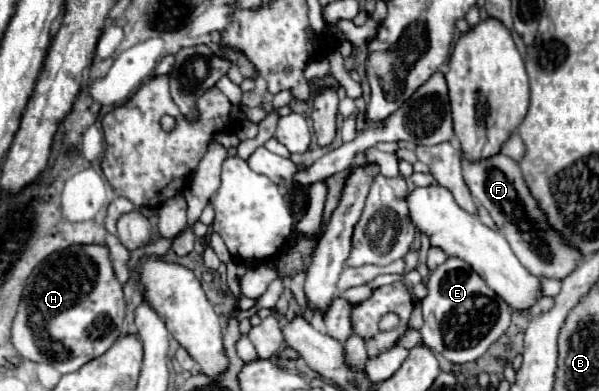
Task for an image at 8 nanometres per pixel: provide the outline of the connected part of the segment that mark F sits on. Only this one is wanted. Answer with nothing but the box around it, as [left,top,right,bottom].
[461,154,581,280]

